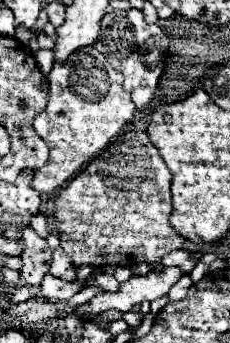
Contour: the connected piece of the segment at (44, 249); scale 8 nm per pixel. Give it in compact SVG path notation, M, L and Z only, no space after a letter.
M31 228L23 230L23 242L25 242L25 252L21 254L23 282L27 286L39 286L43 276L49 272L53 252L49 250L47 242L39 238Z

